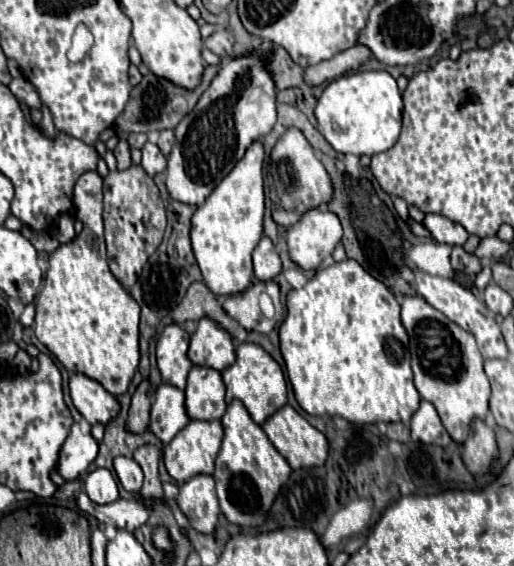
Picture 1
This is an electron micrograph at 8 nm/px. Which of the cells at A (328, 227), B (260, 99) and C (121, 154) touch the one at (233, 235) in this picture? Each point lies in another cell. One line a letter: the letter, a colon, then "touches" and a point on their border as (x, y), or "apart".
A: apart
B: touches (228, 172)
C: apart

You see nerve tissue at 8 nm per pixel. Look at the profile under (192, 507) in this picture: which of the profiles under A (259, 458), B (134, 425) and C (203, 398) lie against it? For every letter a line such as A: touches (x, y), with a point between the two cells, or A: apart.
A: touches (217, 495)
B: apart
C: apart

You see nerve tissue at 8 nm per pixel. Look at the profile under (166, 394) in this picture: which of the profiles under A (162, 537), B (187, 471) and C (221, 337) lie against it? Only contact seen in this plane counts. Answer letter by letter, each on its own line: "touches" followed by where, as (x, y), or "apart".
A: apart
B: touches (179, 431)
C: apart

